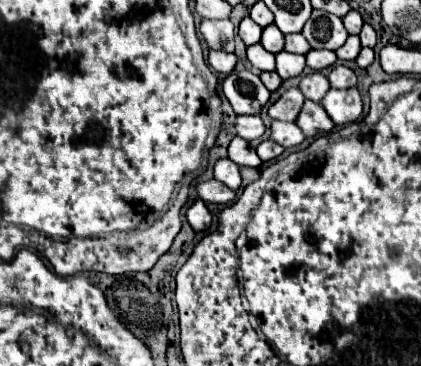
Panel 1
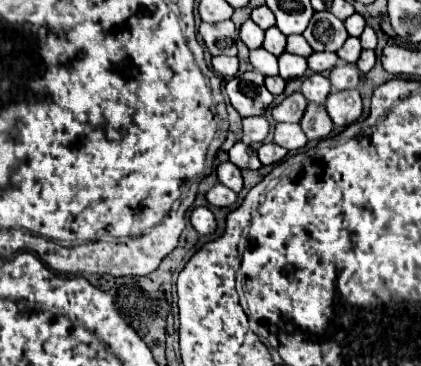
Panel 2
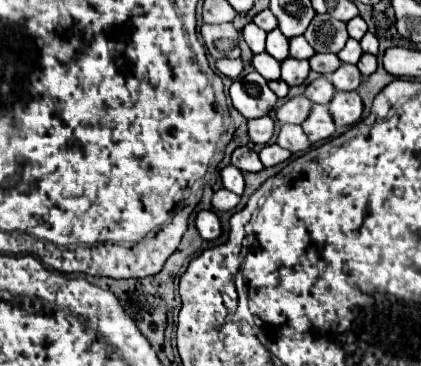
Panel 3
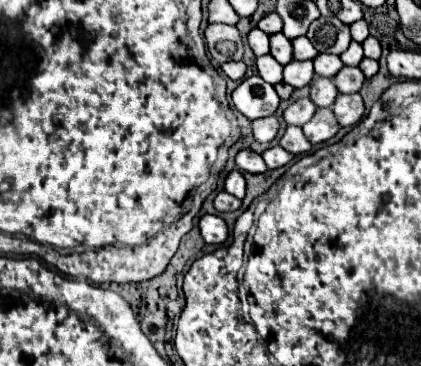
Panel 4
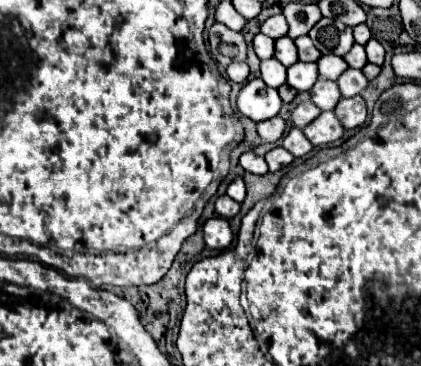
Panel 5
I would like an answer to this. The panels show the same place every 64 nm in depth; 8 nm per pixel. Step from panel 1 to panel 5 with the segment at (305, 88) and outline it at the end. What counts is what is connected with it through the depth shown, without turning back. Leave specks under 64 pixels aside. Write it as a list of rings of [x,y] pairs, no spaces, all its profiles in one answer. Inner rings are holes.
[[[324,78],[316,80],[314,88],[310,90],[310,96],[312,96],[312,102],[316,106],[320,106],[322,110],[334,110],[338,100],[342,98],[338,84],[332,82],[332,80],[324,80]]]

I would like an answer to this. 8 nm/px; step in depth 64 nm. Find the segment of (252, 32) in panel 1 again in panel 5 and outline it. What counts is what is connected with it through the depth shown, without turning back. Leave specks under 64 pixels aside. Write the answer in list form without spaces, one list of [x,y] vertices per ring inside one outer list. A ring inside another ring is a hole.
[[[256,34],[254,36],[254,50],[260,60],[268,60],[274,56],[274,40],[264,34]]]

